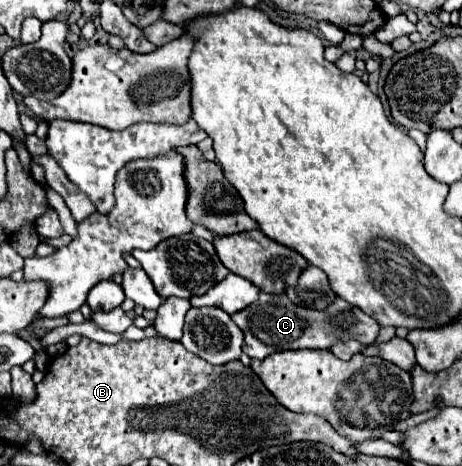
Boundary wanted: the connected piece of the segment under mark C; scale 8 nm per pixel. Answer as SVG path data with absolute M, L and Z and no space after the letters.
M261 293L261 297L253 305L235 313L233 321L245 333L243 353L247 353L251 359L265 359L277 351L287 349L331 349L339 339L355 339L363 345L371 345L379 333L379 325L377 321L373 321L373 317L361 313L361 309L349 305L341 297L335 297L335 301L325 311L315 311L293 305L283 293Z

